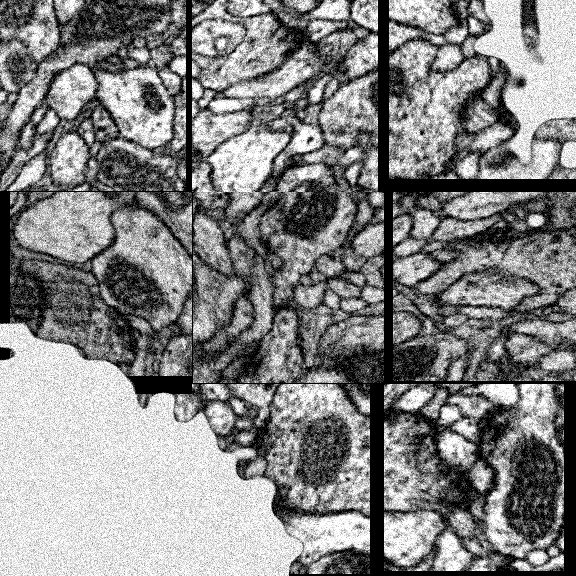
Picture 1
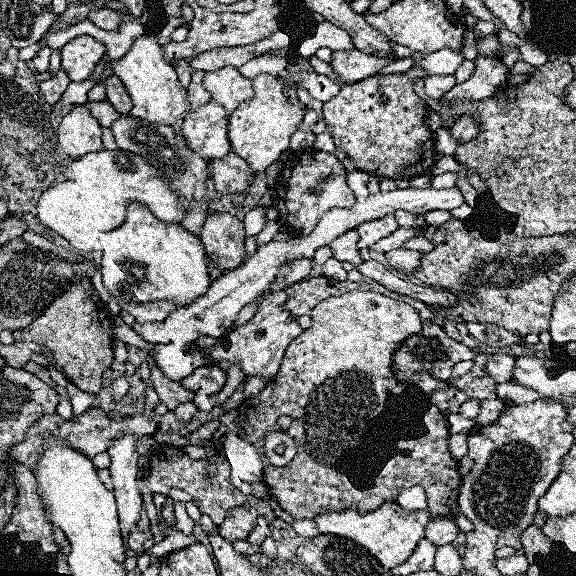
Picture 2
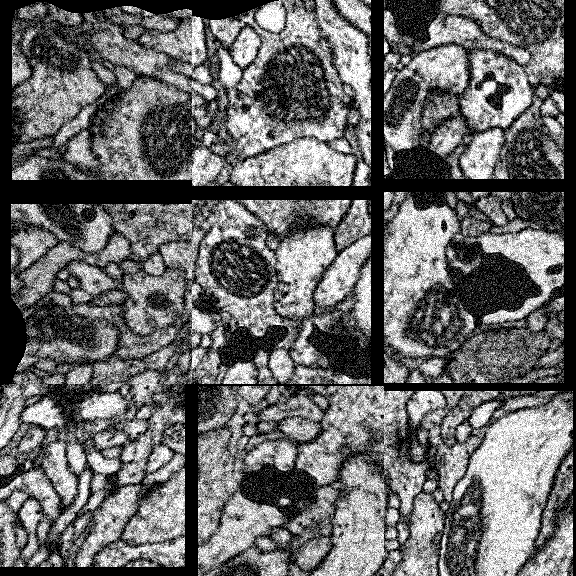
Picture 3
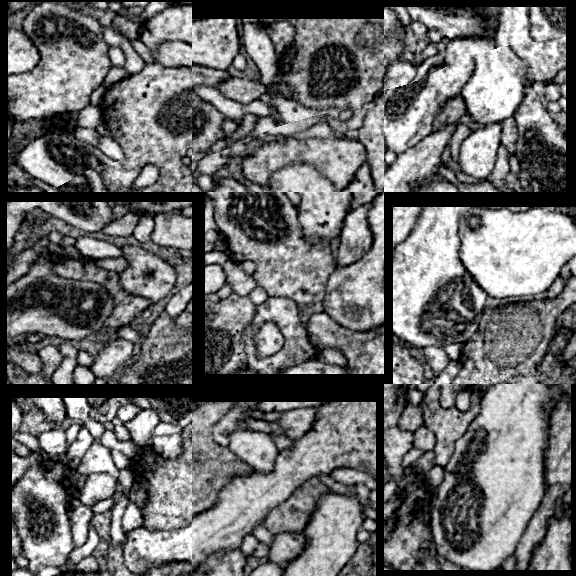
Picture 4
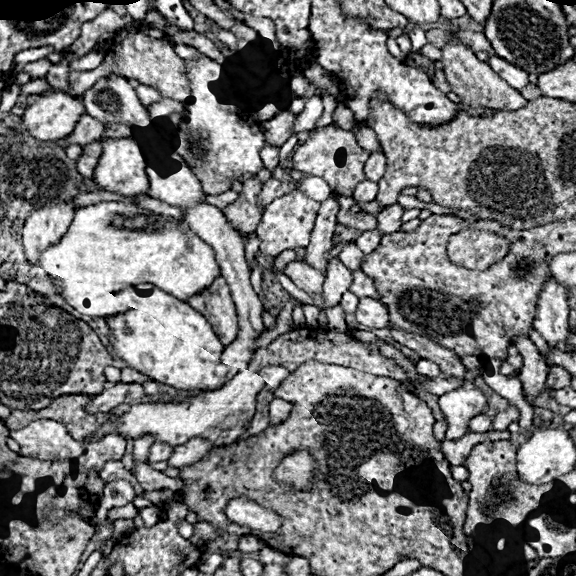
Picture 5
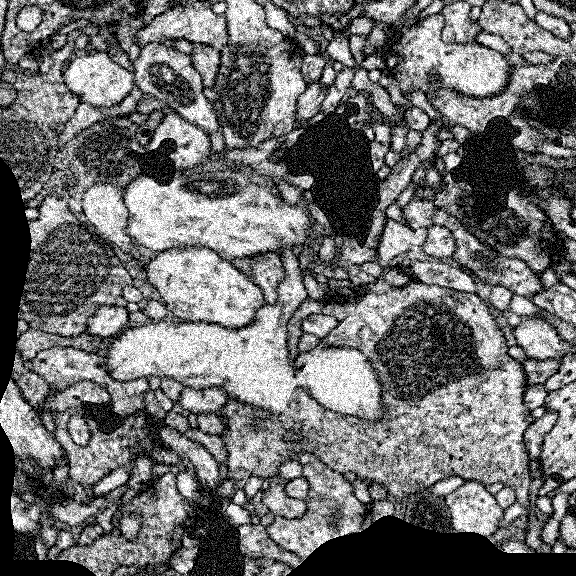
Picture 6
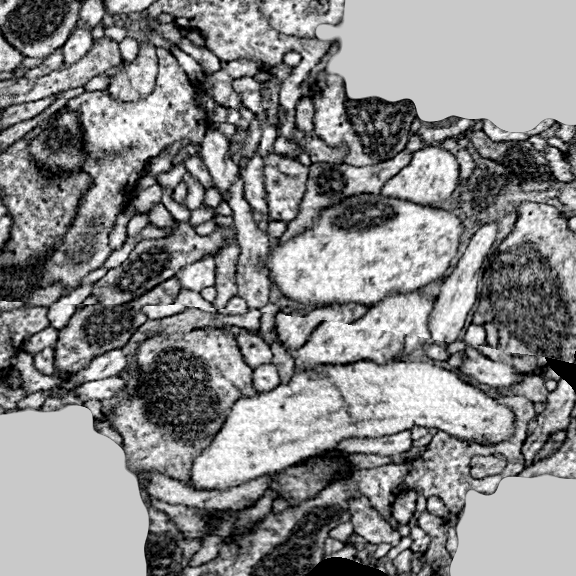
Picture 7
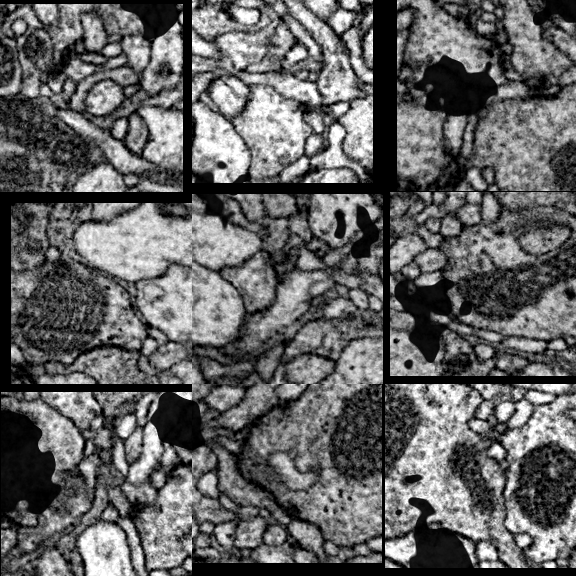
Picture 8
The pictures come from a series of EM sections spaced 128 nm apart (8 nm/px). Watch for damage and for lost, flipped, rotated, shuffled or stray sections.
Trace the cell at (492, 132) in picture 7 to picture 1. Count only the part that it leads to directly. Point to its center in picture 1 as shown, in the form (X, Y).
(75, 87)

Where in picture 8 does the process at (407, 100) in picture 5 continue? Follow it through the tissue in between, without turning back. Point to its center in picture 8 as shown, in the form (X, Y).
(436, 38)

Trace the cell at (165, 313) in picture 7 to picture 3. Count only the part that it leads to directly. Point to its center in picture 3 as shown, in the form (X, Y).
(154, 301)

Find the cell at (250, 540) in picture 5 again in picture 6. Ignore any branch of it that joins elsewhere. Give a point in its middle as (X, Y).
(292, 471)

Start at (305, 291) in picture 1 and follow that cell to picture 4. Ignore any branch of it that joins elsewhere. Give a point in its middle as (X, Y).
(241, 285)

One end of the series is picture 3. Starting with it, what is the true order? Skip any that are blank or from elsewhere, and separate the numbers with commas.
3, 4, 1, 2, 8, 5, 6, 7

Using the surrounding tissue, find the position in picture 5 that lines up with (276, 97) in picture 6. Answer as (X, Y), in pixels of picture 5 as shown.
(230, 144)

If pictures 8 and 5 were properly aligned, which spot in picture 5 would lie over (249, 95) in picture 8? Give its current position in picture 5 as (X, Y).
(203, 124)

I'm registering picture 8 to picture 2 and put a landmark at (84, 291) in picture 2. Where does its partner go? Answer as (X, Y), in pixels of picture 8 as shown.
(116, 318)

